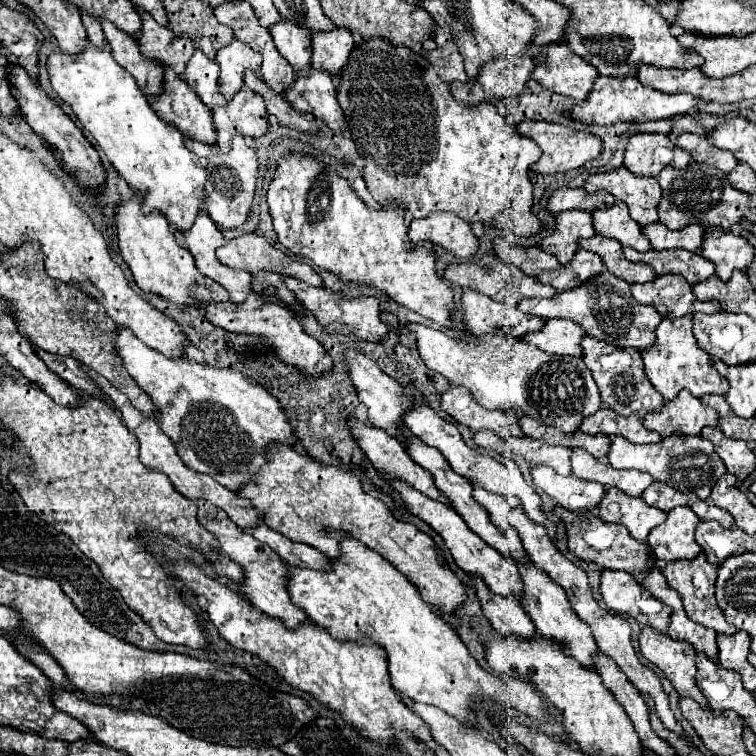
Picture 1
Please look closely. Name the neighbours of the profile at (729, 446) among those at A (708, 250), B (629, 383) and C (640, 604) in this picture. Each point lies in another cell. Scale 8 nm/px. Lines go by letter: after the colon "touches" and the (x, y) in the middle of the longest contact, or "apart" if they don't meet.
A: apart
B: apart
C: apart

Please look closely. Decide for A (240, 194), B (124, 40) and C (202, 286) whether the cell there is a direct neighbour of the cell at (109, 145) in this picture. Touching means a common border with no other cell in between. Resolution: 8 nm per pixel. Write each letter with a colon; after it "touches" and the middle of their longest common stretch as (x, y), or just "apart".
A: touches (204, 169)
B: touches (126, 69)
C: touches (153, 209)

